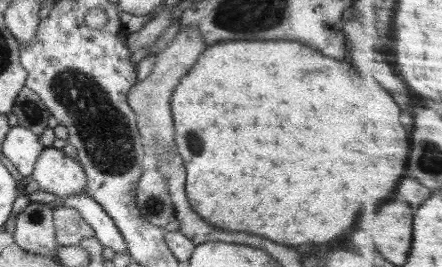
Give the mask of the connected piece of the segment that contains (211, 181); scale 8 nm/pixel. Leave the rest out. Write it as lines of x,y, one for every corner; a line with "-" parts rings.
233,40
217,42
206,46
200,58
175,87
171,95
171,111
175,121
175,143
177,151
183,157
185,173
187,173
187,199
207,223
223,229
223,231
245,231
251,235
259,235
271,239
281,245
303,245
303,243
327,243
353,227
361,207
377,205
387,195
391,195
399,181
403,179
411,153
409,131
401,121
401,105
393,99
393,95
377,81
377,79
361,79
359,73
349,63
337,63
335,59
327,59
316,49
295,41
249,41

